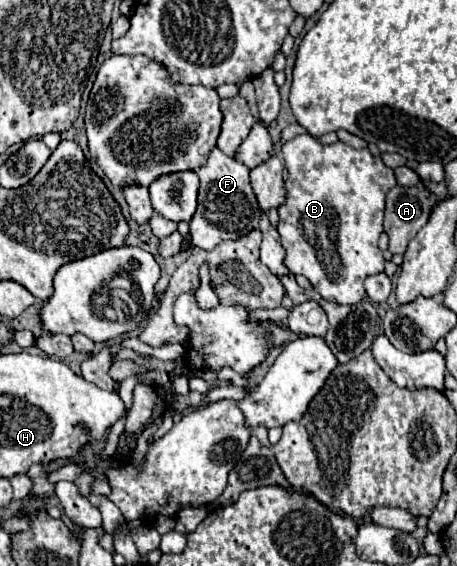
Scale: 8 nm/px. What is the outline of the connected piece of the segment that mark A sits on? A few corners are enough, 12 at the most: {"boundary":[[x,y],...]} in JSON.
{"boundary":[[422,186],[386,196],[390,252],[404,254],[434,204]]}

